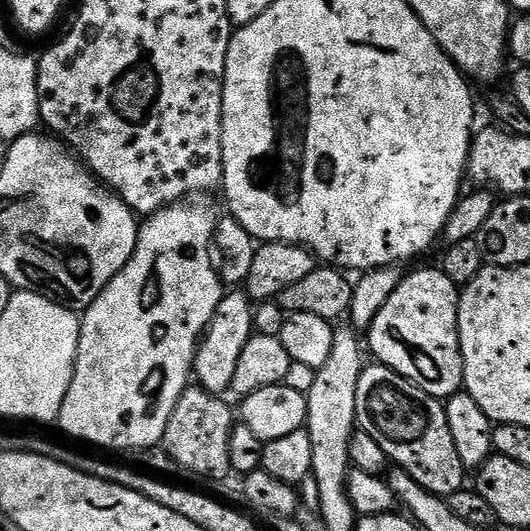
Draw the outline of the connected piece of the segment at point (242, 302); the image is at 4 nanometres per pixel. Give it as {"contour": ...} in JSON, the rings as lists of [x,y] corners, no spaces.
{"contour":[[[239,289],[226,292],[194,353],[191,367],[200,388],[215,396],[222,396],[232,388],[236,364],[253,332],[253,305],[246,292]]]}

